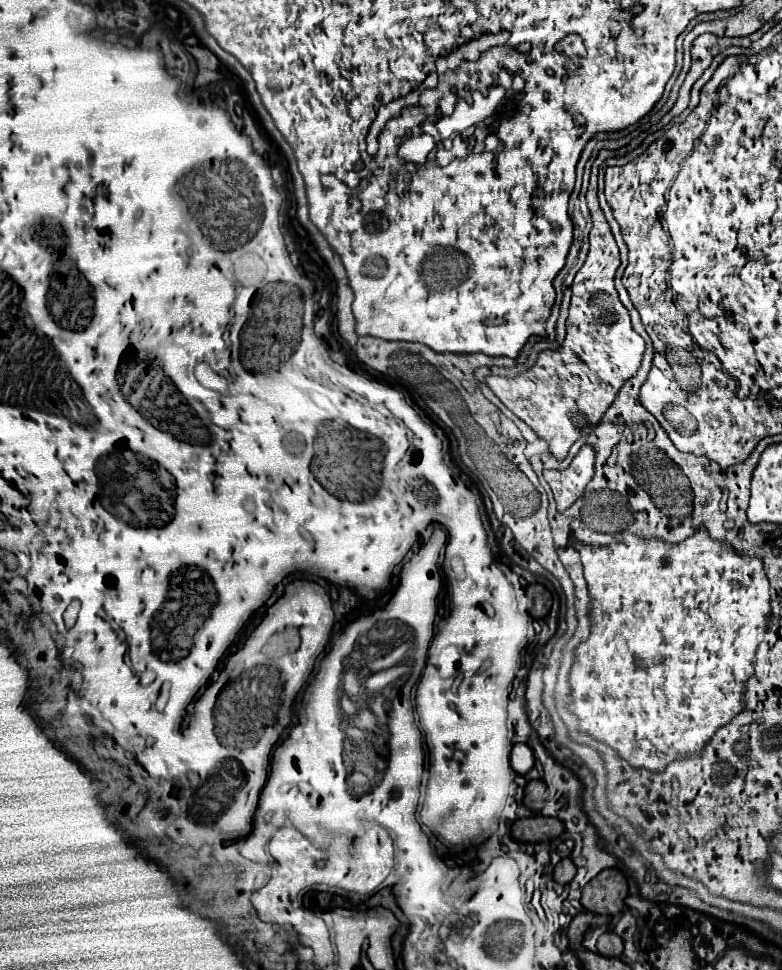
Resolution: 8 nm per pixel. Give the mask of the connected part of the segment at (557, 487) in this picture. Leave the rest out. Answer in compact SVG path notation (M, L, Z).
M587 445L575 455L565 471L543 471L545 481L553 489L559 511L565 511L581 497L587 481L593 475L593 453L595 451Z

